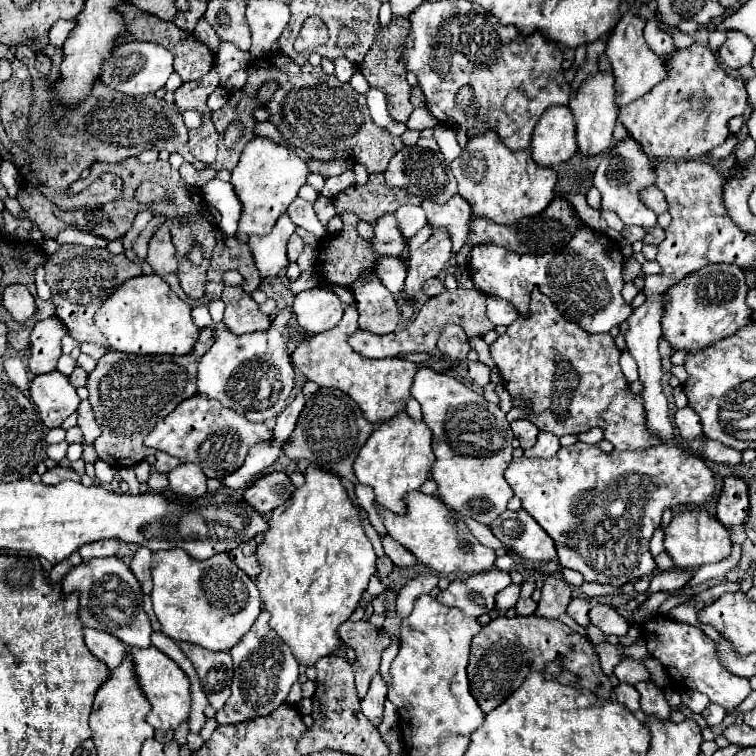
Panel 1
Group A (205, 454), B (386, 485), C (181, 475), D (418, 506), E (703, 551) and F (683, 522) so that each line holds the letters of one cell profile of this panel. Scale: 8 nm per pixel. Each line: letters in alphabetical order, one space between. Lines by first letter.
A
B
C
D
E F

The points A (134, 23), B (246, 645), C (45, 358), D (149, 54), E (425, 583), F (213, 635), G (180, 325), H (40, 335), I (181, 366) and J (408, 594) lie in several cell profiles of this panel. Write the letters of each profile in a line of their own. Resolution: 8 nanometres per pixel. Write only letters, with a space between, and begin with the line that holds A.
A
B
C H
D
E J
F
G
I

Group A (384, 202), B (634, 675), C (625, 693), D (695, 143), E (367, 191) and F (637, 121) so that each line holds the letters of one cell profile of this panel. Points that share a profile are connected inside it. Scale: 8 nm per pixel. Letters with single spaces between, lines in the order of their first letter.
A E
B
C
D F

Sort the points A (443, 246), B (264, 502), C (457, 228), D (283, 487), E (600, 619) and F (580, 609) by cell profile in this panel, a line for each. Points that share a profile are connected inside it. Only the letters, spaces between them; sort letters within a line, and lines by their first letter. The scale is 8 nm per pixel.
A
B D
C
E
F

